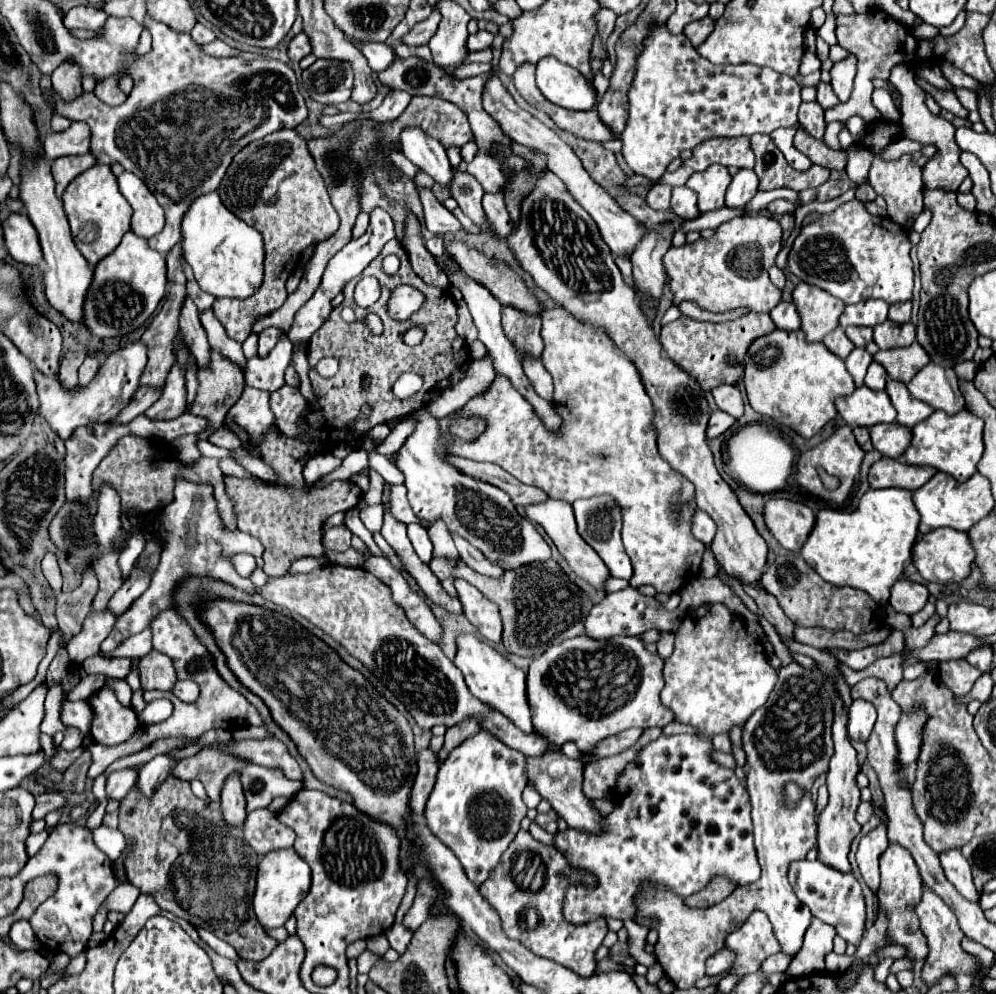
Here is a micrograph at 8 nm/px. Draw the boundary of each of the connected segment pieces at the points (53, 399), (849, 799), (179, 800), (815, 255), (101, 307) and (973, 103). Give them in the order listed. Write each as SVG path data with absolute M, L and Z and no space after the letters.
M141 341L131 343L131 345L111 353L89 385L79 387L77 391L71 391L71 393L65 393L65 389L61 387L61 383L57 379L45 377L41 371L35 369L33 377L35 377L35 385L37 385L39 403L41 403L41 417L47 419L47 423L57 431L57 435L61 439L67 439L79 425L113 421L131 403L135 391L139 389L139 377L145 369L145 361L147 361L145 345Z
M835 695L835 723L833 723L835 753L831 757L831 765L829 765L829 771L827 771L829 803L819 813L819 829L817 829L817 851L819 851L819 855L817 855L817 859L831 869L847 873L847 871L851 871L847 853L849 853L851 841L861 831L861 825L855 821L855 811L857 811L857 805L859 805L859 787L855 783L855 775L859 773L859 765L857 765L857 753L847 739L847 731L845 731L847 717L843 713L845 711L843 711L841 699Z
M171 775L161 787L157 787L151 797L145 797L137 789L131 789L119 807L119 829L123 831L125 839L133 843L133 849L125 859L129 883L139 887L141 893L153 895L161 909L187 919L191 925L211 931L219 939L233 945L237 955L243 959L261 961L279 945L279 941L265 933L253 911L259 855L245 841L241 827L225 823L219 809L193 795L189 781Z
M853 199L819 221L803 227L789 253L789 269L801 281L813 283L845 303L883 299L887 303L909 301L913 293L911 243L897 223L871 217L863 203Z
M127 231L119 247L101 259L95 267L95 279L85 301L87 329L99 337L121 337L139 329L165 297L165 273L167 269L163 255L153 251L147 245L147 239L137 237L133 231Z
M953 89L953 93L957 95L957 99L961 101L961 105L967 109L967 111L977 111L977 95L969 89Z

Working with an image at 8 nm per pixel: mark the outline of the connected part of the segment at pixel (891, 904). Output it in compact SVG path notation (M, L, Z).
M889 843L887 851L879 857L881 863L881 889L877 893L879 905L889 913L889 935L893 939L893 943L901 943L909 949L909 959L923 959L929 953L927 947L927 939L919 929L919 921L917 921L917 913L915 913L915 905L921 901L921 893L923 893L923 881L919 875L919 869L913 861L913 857L909 855L909 851L897 843Z

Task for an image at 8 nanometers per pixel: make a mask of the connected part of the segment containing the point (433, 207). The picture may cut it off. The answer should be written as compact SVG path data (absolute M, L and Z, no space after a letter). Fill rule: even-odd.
M417 187L417 191L419 191L421 203L423 203L423 209L425 209L425 227L431 233L435 233L435 235L449 233L449 231L457 233L461 229L461 223L457 221L457 217L435 199L431 189Z

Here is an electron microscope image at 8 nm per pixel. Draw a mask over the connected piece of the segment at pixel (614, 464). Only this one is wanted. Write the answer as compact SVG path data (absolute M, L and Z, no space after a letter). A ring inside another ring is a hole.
M549 309L541 315L541 337L545 343L543 363L553 377L553 409L563 419L559 431L545 429L535 409L523 399L523 395L511 387L505 375L495 375L485 393L467 401L461 409L439 419L441 443L451 455L467 457L473 461L489 461L503 467L515 479L525 485L539 487L553 499L565 499L573 503L581 497L613 495L623 509L623 545L631 557L633 587L653 585L657 591L675 593L683 585L685 573L701 571L701 557L705 545L691 533L695 515L695 487L679 471L675 471L657 451L657 431L653 427L653 403L641 387L641 375L637 367L623 355L623 351L607 337L601 327L575 319L565 309ZM479 417L485 421L485 431L475 441L465 441L449 431L455 419Z

